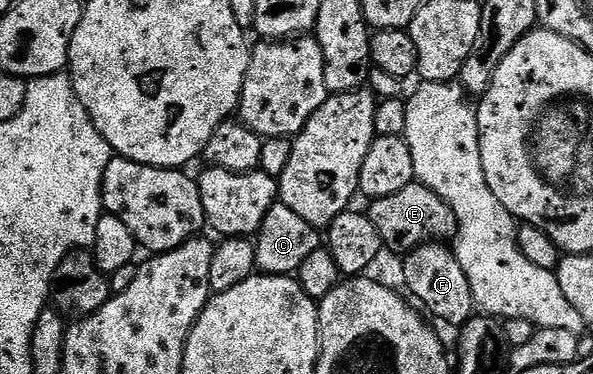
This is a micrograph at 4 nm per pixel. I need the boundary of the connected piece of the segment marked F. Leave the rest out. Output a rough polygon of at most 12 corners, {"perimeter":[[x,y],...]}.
{"perimeter":[[446,243],[406,253],[407,288],[443,324],[476,311]]}

